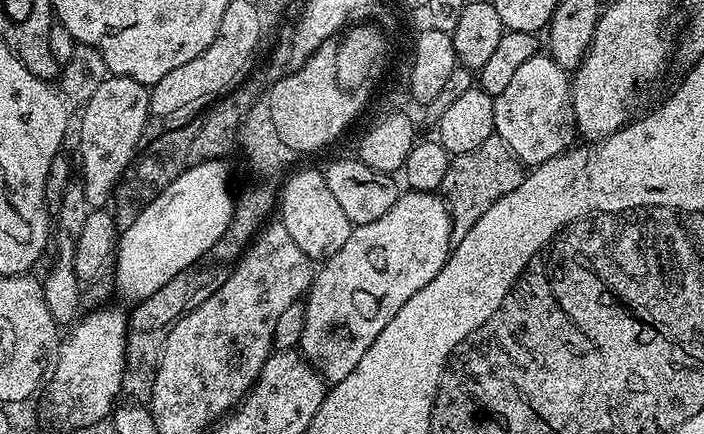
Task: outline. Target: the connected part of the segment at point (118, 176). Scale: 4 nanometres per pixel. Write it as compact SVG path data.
M109 74L102 82L102 86L98 86L98 90L94 90L94 94L90 94L90 98L82 105L82 111L78 116L78 124L80 120L80 160L84 165L78 168L78 172L79 175L80 172L84 175L82 187L88 202L92 206L103 205L100 203L107 196L109 199L115 193L116 185L120 183L125 170L133 160L137 159L138 151L136 152L136 148L141 147L142 130L150 119L148 93L149 89L146 85L142 82L134 82L134 78Z

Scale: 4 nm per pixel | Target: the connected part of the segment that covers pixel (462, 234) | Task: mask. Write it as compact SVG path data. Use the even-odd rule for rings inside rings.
M493 136L478 150L470 150L470 154L462 154L449 159L446 178L442 189L442 199L448 206L448 213L452 215L452 238L459 242L470 234L474 222L498 202L510 190L518 190L518 186L524 181L526 175L525 165L521 164L502 141L499 136Z

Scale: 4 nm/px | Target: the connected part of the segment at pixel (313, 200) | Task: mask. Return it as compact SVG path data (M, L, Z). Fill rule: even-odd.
M319 167L295 172L284 180L279 191L278 220L286 226L286 230L290 230L290 238L298 242L298 250L305 252L314 262L323 262L342 250L354 225L346 218L342 205L334 199L330 186L326 186L326 178Z

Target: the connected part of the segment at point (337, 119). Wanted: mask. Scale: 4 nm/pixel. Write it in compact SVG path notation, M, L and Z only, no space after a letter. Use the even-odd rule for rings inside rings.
M324 43L313 52L300 70L287 74L273 84L266 93L270 104L271 120L275 129L291 150L297 154L316 152L332 144L352 124L356 112L352 109L349 93L338 86L335 43Z

